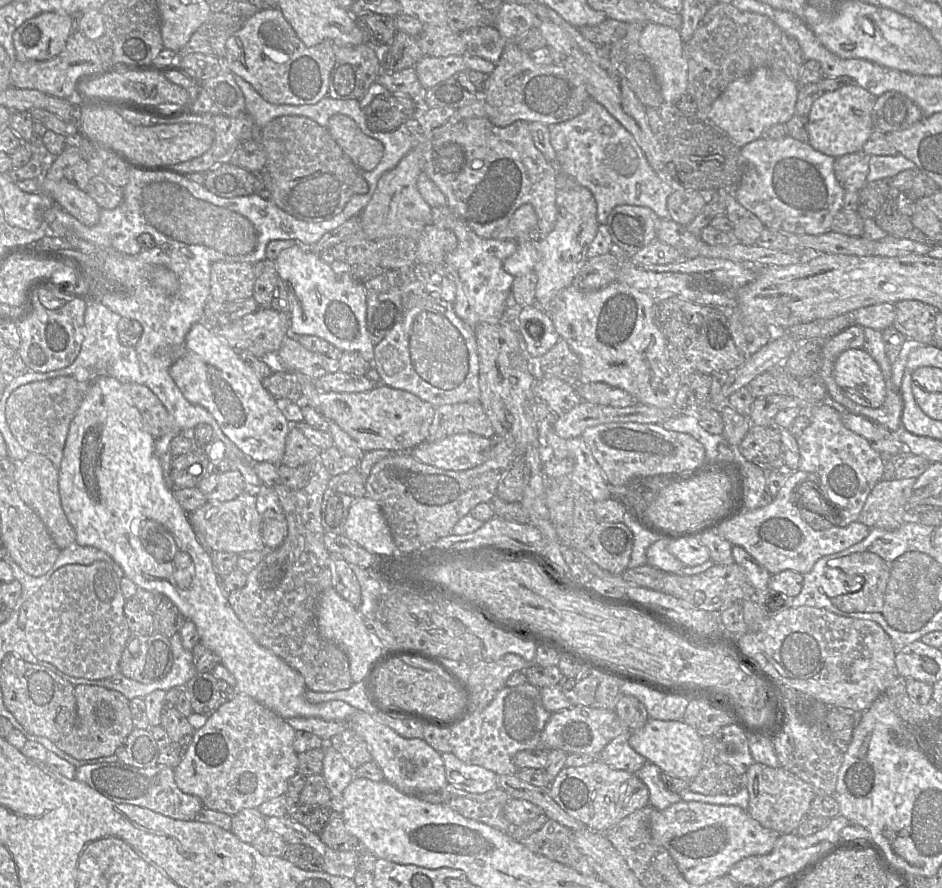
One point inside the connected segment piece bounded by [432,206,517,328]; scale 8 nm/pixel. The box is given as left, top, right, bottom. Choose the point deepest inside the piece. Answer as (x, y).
(482, 285)

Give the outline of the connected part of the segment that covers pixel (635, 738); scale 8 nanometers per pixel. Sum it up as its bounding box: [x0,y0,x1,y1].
[630,719,703,781]

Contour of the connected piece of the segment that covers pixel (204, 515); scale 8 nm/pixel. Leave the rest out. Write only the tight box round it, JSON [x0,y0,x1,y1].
[189,490,263,554]

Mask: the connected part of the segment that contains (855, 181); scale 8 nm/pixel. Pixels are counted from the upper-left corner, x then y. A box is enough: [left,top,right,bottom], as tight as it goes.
[835,152,869,191]

